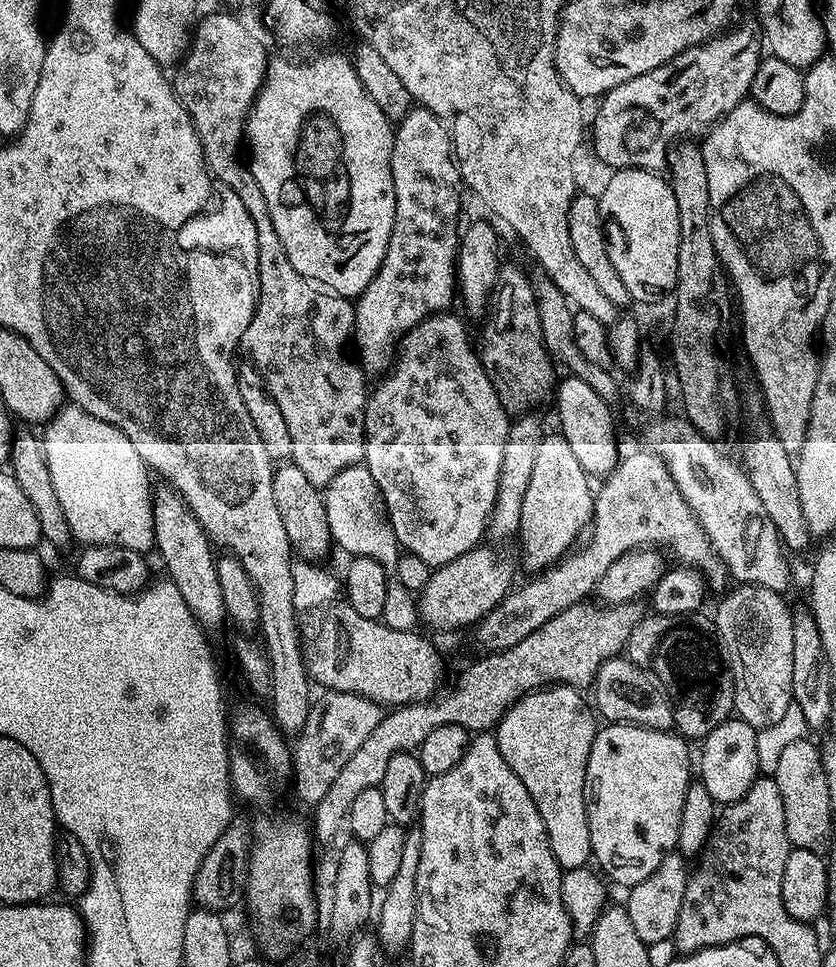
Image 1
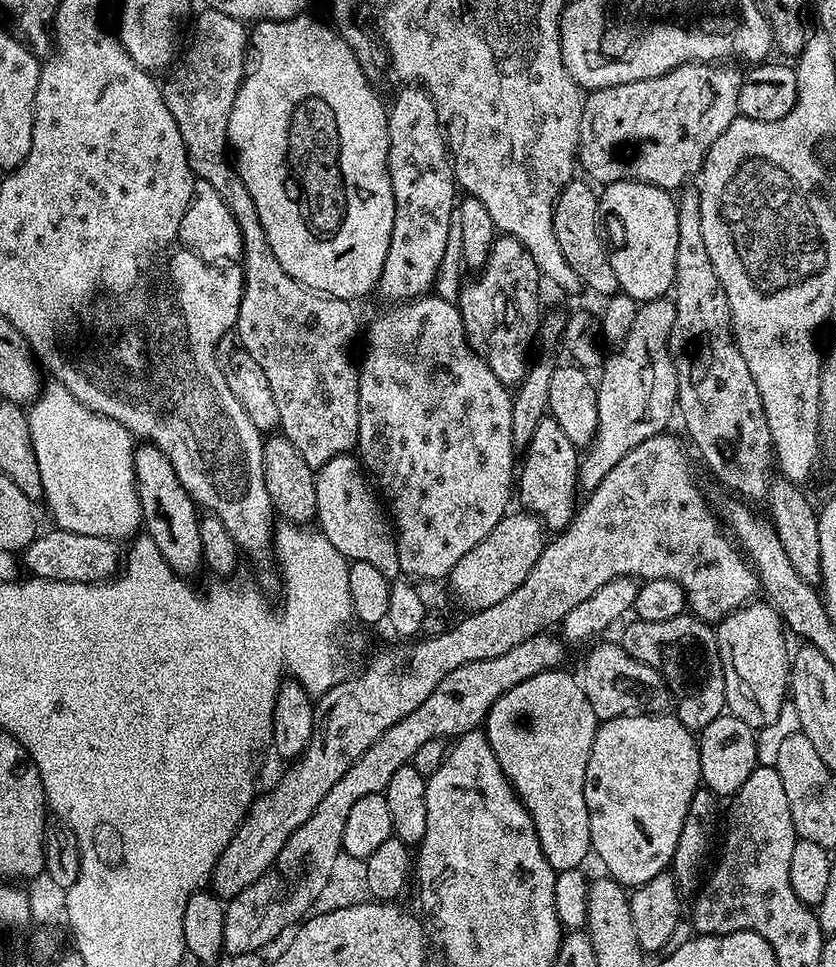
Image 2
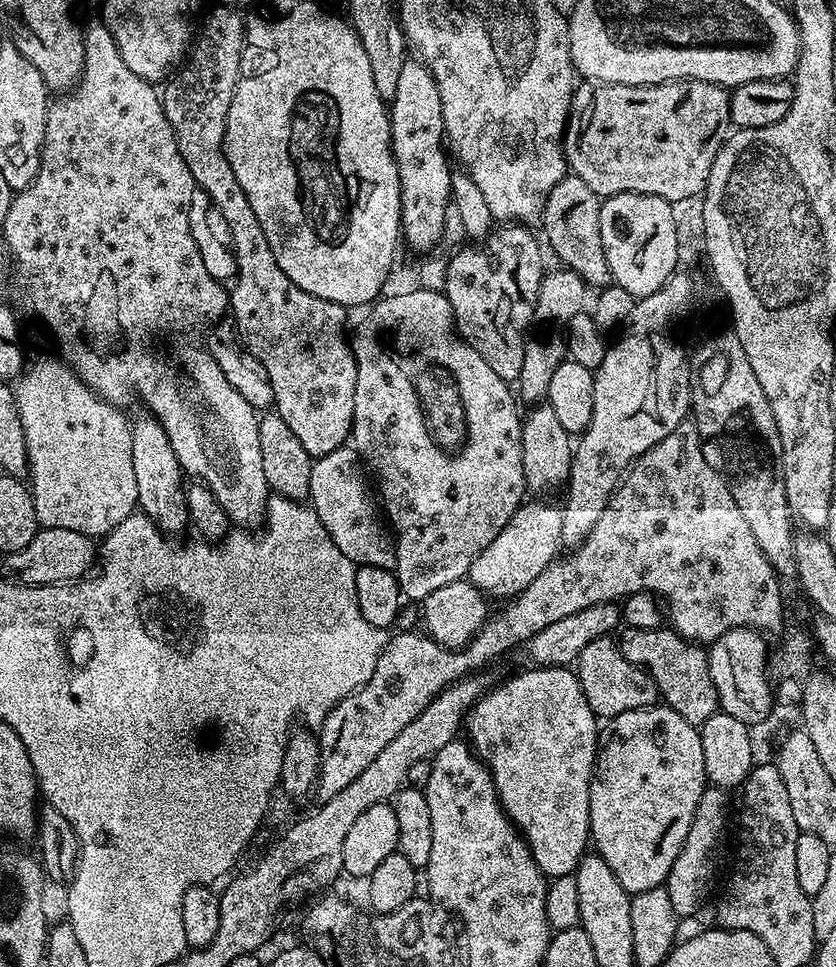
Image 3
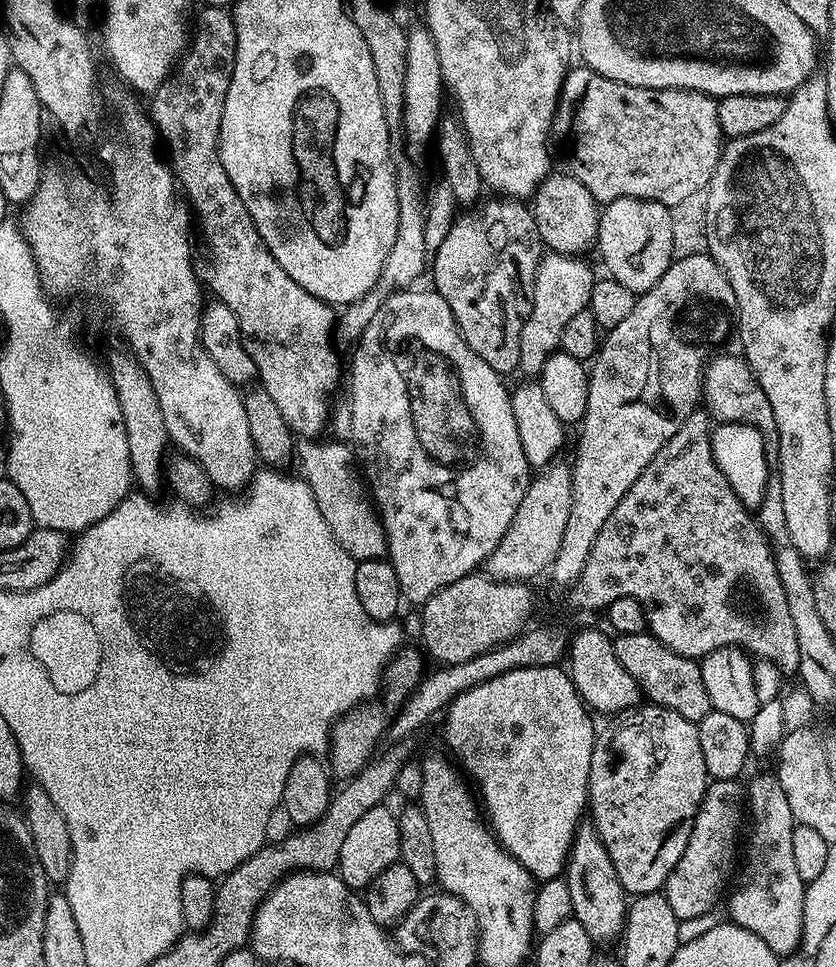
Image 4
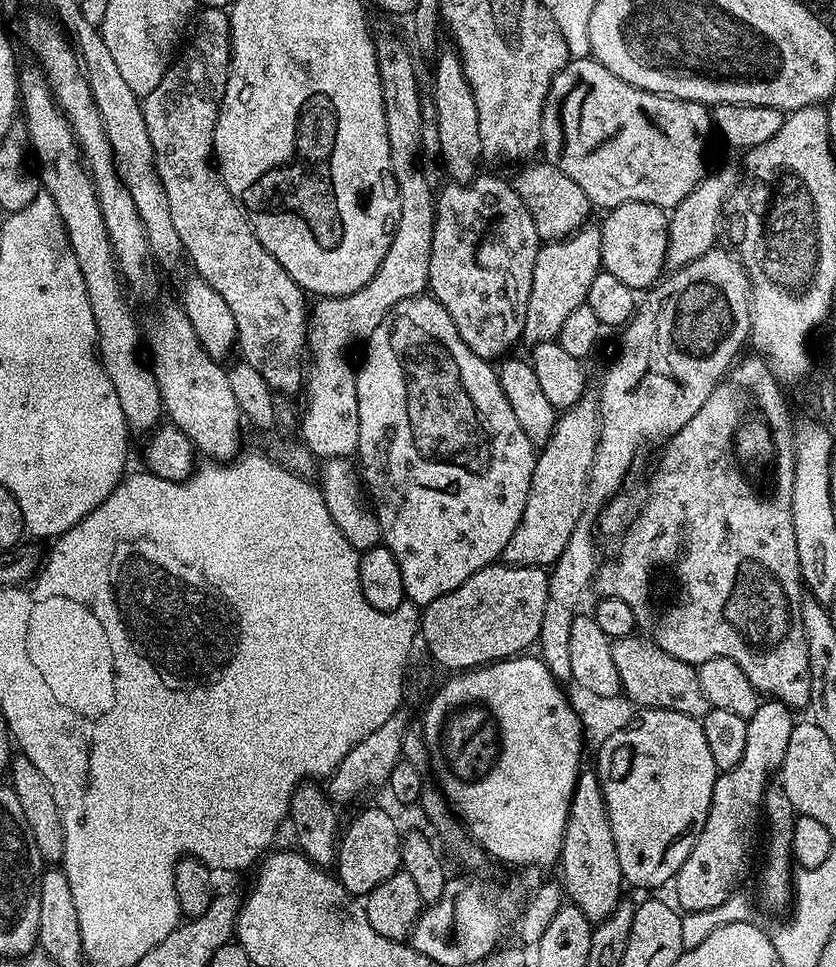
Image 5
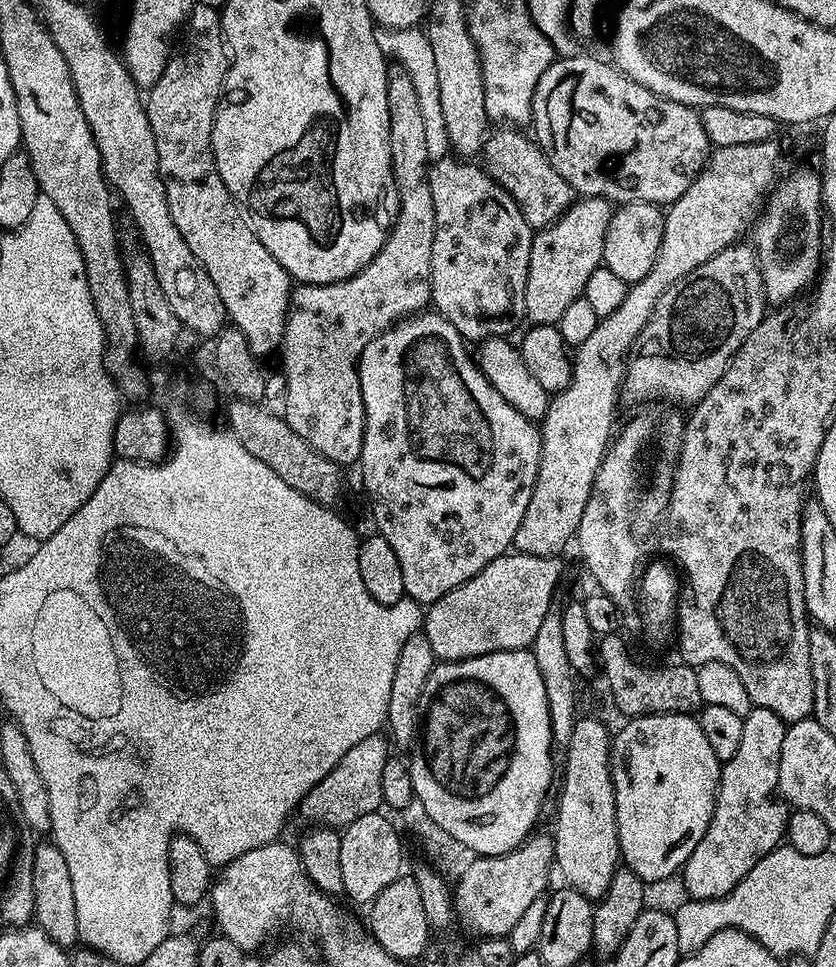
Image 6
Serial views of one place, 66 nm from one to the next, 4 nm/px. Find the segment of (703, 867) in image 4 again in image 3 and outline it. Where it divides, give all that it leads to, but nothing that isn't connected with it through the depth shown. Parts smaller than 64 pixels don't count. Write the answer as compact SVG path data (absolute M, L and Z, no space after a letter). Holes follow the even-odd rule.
M705 787L702 798L698 798L698 810L694 810L694 822L690 822L690 834L686 834L686 842L682 842L682 850L678 858L674 858L674 866L670 866L666 887L670 906L674 906L678 918L696 916L704 899L712 892L716 867L720 864L720 843L728 828L728 796L723 788Z

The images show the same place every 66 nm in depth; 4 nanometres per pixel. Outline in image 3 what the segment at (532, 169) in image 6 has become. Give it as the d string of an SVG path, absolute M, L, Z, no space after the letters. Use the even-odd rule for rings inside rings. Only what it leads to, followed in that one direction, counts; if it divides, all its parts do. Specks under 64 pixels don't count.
M569 174L562 178L562 182L558 182L558 186L554 186L554 190L550 190L550 194L546 198L542 221L545 236L543 236L543 239L546 244L546 239L548 239L548 244L552 247L553 254L560 259L559 263L563 267L569 268L572 272L578 273L583 278L585 285L592 290L606 288L613 283L612 271L606 262L606 250L602 246L601 203L601 197L597 196L594 190L590 190L590 186L586 186L586 182L582 182L582 178Z

